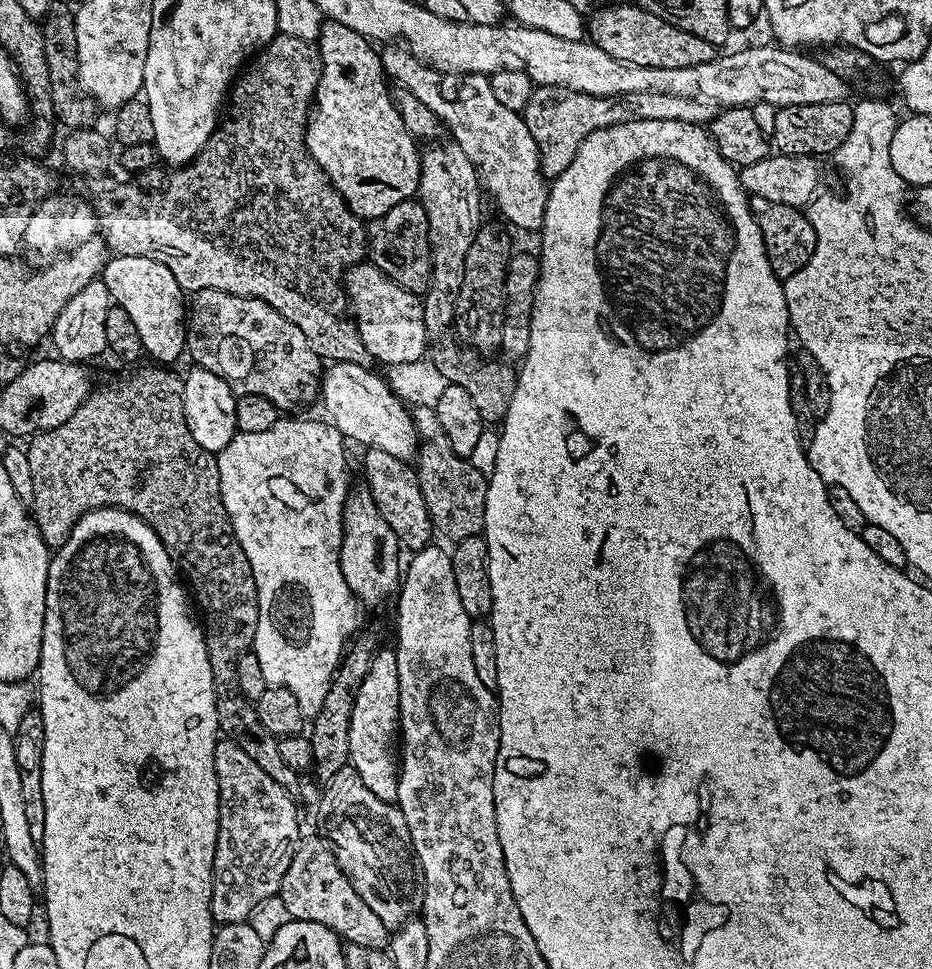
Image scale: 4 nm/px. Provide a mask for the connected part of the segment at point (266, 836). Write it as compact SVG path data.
M217 739L214 750L214 770L218 778L218 794L220 795L220 813L218 814L218 838L212 863L212 919L217 925L243 924L251 921L252 913L266 898L277 895L282 886L282 878L286 878L286 870L290 870L290 862L294 858L296 848L300 844L302 829L300 816L296 813L293 793L287 792L270 774L265 774L255 764L254 758L242 750L232 740Z

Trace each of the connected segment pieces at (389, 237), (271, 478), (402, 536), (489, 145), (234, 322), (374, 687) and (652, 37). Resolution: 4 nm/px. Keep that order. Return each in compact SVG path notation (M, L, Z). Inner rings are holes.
M413 198L398 202L398 206L390 206L386 214L371 221L366 228L368 234L367 259L382 270L398 286L418 297L423 297L428 290L432 277L432 247L428 245L428 223L426 210L419 199Z
M281 418L270 426L270 430L262 430L259 434L237 432L229 444L220 452L215 453L220 475L220 497L226 506L226 514L232 523L240 548L246 554L246 562L250 562L250 570L254 574L254 582L258 590L258 626L254 651L258 658L258 666L262 666L262 674L268 679L269 685L286 686L298 698L298 706L302 706L305 718L311 718L322 710L322 702L326 702L326 690L330 690L330 682L340 664L340 658L346 650L350 637L357 631L356 608L358 601L353 596L350 586L346 586L346 578L342 578L342 566L338 559L340 540L344 536L344 503L350 491L348 484L348 460L344 457L346 441L344 435L327 419L321 420L287 420Z
M375 450L374 458L376 464L365 470L363 480L374 498L374 506L378 506L378 514L382 514L390 530L394 530L401 549L409 553L420 552L433 543L434 529L415 467L409 461L394 458L394 454L386 454L386 450Z
M388 46L380 52L385 77L399 87L410 90L418 102L430 106L447 135L470 158L485 193L492 195L500 212L516 228L539 233L544 227L549 181L540 170L540 151L523 115L506 110L490 90L490 79L479 72L445 74L438 68L429 68L423 60L413 56L404 46Z
M222 290L191 293L190 307L186 312L186 352L189 357L192 355L193 365L218 374L218 378L227 382L237 396L262 394L262 398L270 398L270 402L281 410L310 403L312 396L314 400L320 390L322 361L310 342L306 342L306 334L302 334L294 322L282 318L274 306L258 298L226 294Z
M381 647L370 662L370 670L366 670L366 678L362 678L362 686L358 686L358 694L354 698L354 710L350 714L350 766L366 782L366 790L370 790L382 802L396 804L398 794L398 729L400 727L400 691L398 690L398 662L396 653L391 647Z
M634 2L612 4L609 8L597 7L587 17L586 32L591 43L606 50L610 58L618 58L618 62L626 62L630 66L678 70L686 66L702 66L718 55L717 45L706 42L706 38L698 38L698 34L678 30L678 26L670 26L670 22L650 14L645 8L639 8Z

